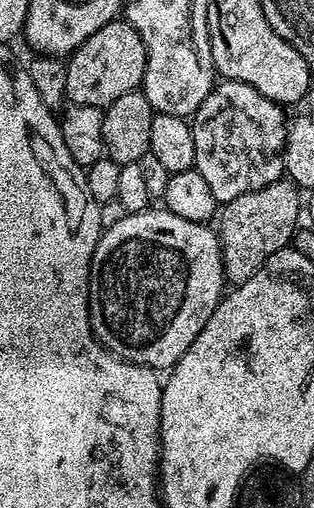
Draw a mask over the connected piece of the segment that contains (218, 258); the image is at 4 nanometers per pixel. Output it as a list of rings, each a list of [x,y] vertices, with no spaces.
[[[166,208],[155,209],[127,214],[100,233],[89,276],[89,320],[95,338],[110,354],[163,372],[175,366],[197,340],[197,332],[205,328],[225,293],[225,279],[218,233],[210,225],[181,220]]]

